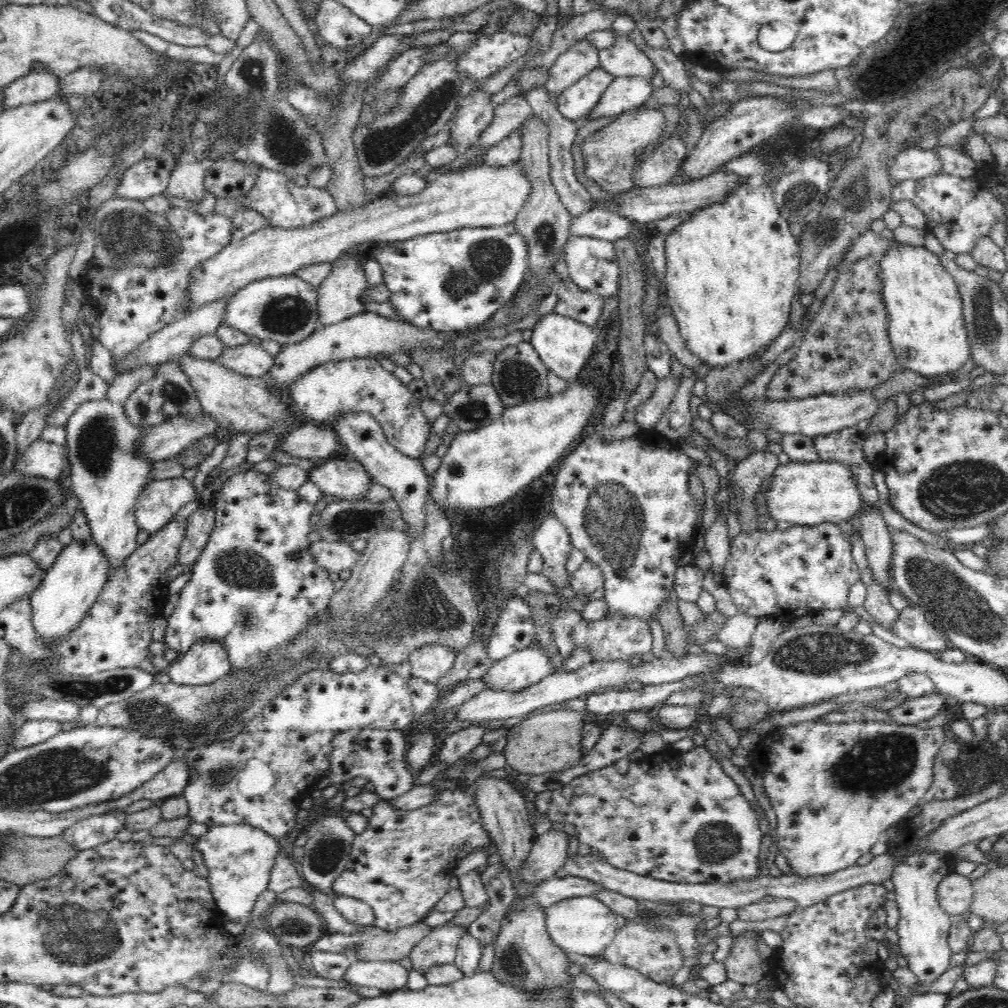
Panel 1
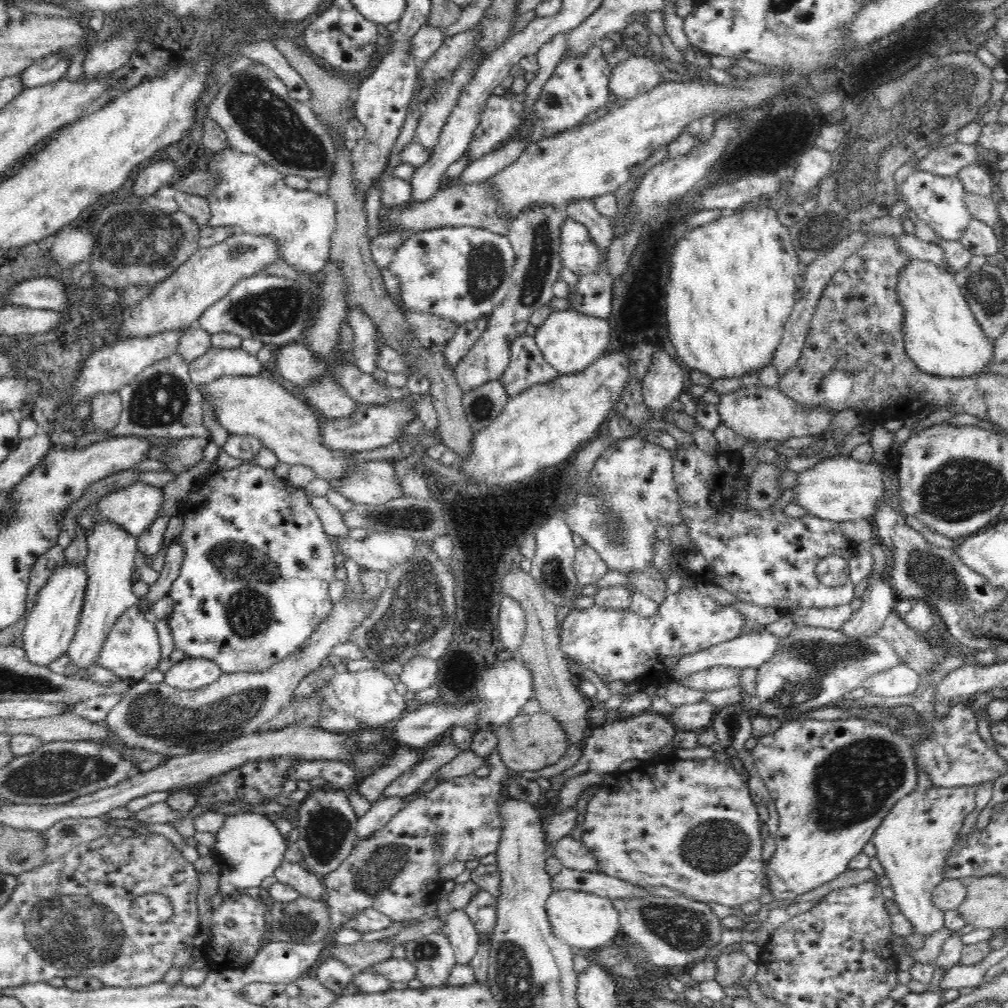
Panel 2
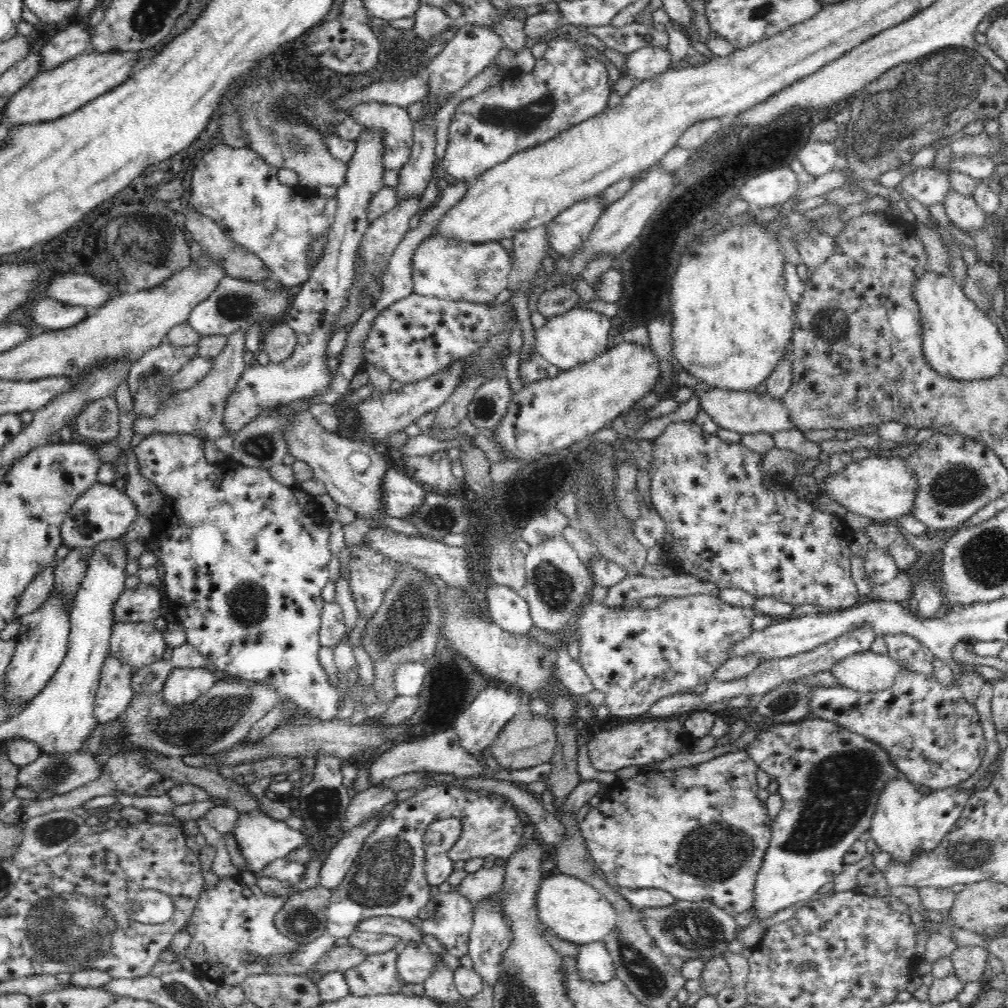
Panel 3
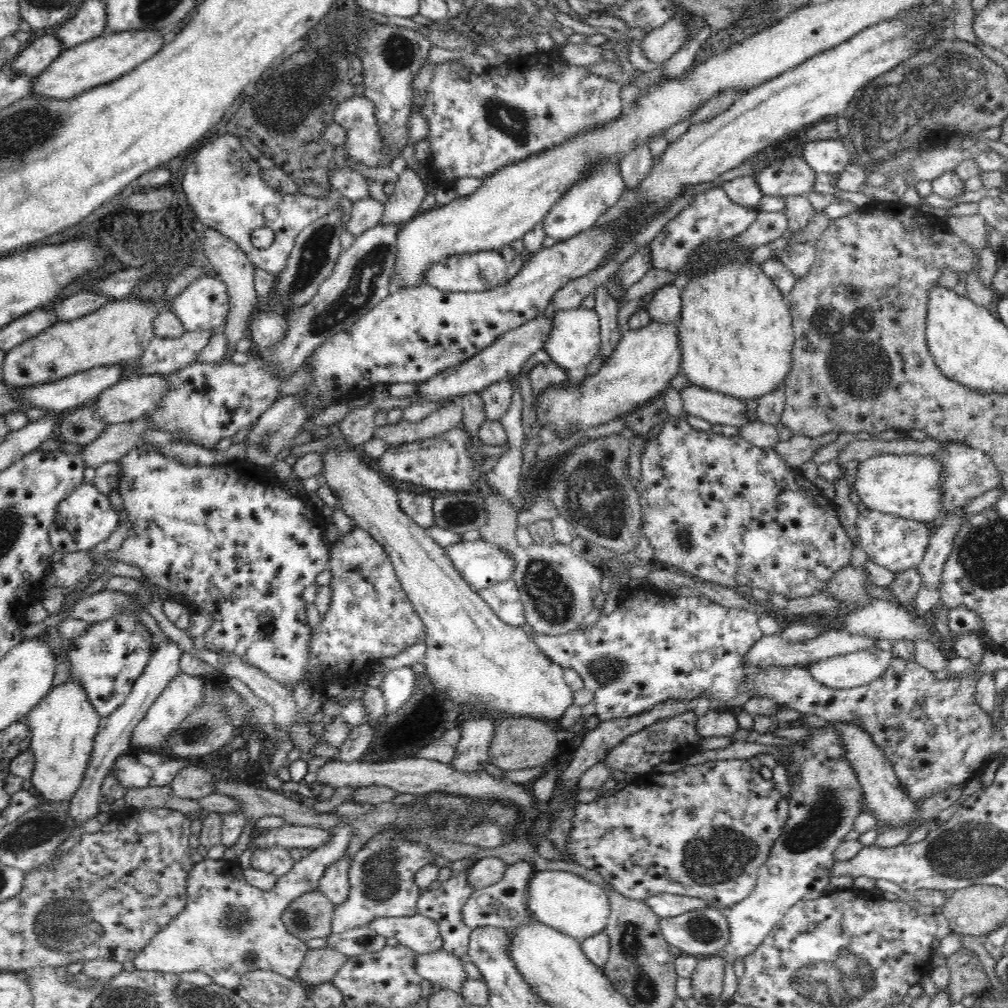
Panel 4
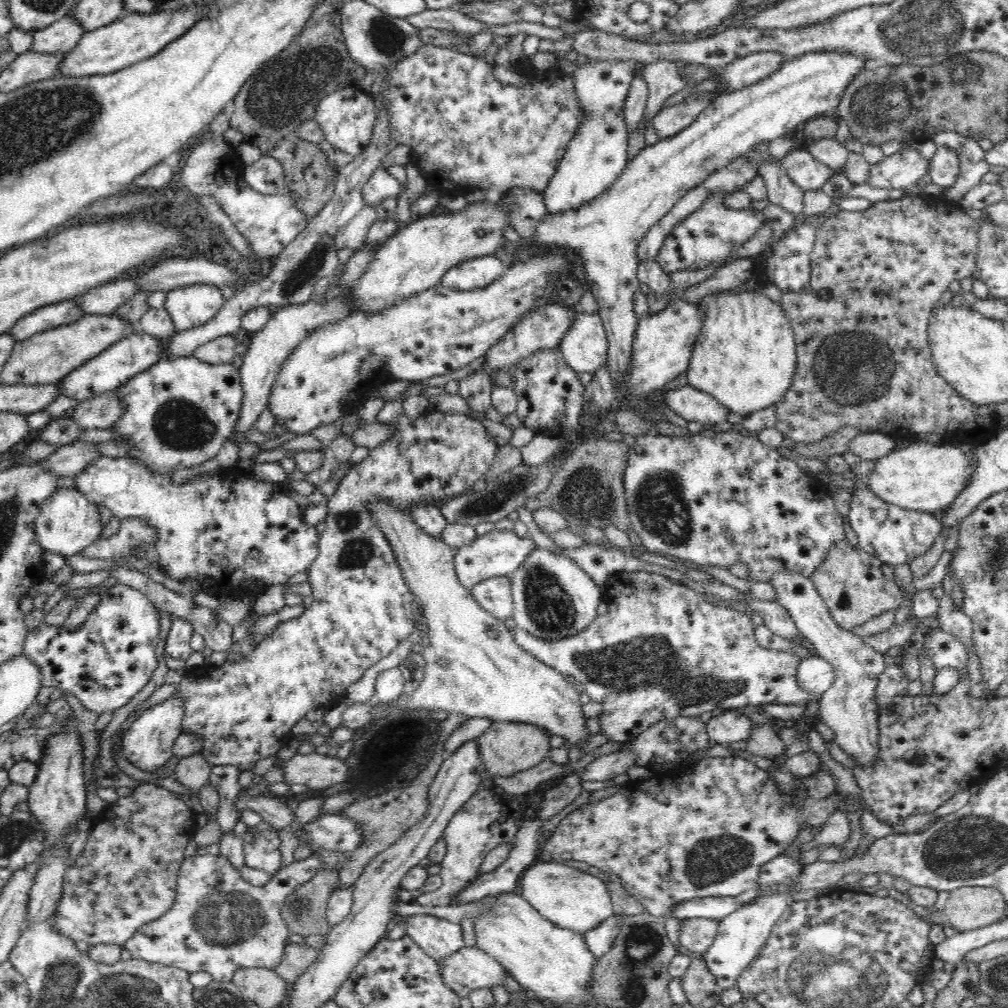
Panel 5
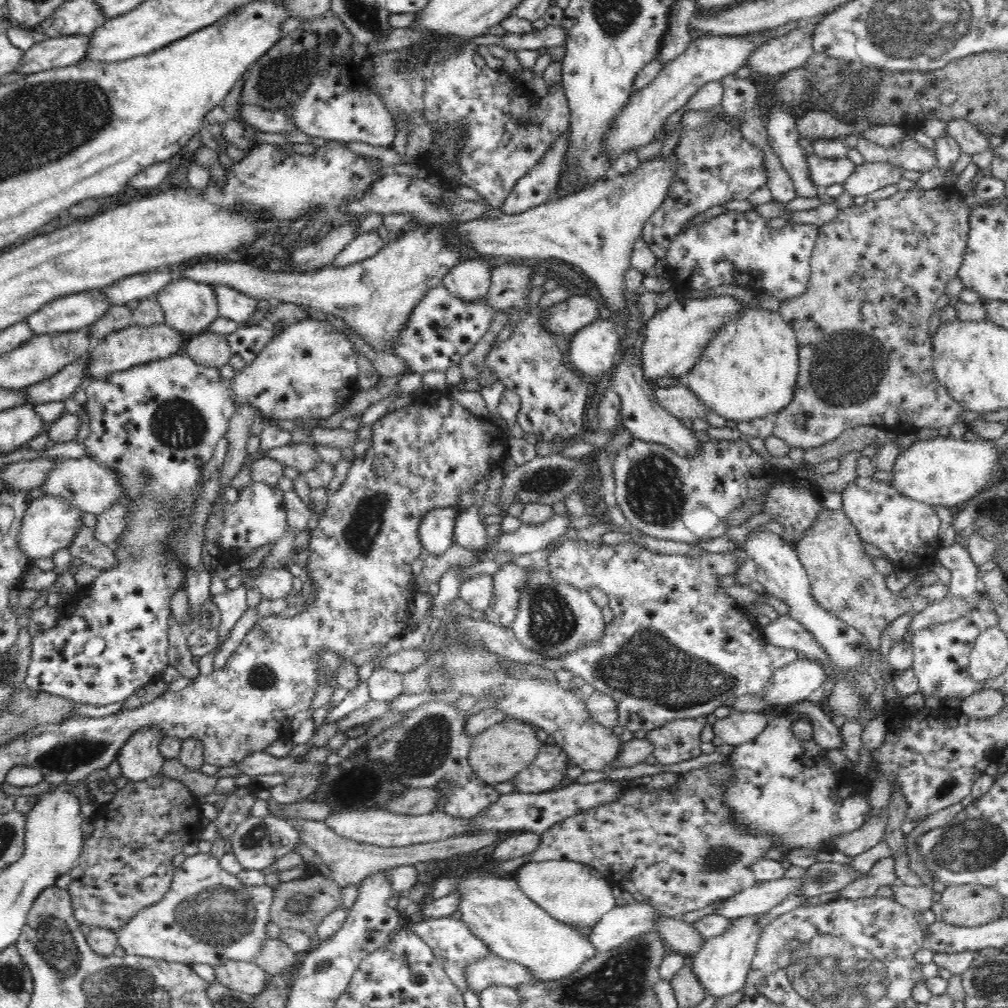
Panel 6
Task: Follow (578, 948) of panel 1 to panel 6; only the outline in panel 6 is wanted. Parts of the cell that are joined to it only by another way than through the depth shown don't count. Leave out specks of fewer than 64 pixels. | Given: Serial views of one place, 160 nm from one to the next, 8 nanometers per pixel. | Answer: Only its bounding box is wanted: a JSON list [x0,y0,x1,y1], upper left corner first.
[517,860,616,927]

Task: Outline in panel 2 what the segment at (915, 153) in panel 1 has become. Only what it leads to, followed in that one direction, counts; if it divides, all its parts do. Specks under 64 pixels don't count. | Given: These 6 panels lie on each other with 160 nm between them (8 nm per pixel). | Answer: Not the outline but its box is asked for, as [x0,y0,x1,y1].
[914,143,985,176]

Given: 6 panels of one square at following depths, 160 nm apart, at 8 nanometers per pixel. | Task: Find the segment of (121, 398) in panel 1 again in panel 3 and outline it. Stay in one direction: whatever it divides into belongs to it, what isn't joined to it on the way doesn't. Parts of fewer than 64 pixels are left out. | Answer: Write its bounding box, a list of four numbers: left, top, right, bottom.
[72,397,120,442]

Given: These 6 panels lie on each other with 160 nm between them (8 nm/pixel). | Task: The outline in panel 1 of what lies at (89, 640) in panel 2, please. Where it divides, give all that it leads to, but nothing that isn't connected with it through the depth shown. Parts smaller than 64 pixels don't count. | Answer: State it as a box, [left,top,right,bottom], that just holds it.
[64,399,153,572]

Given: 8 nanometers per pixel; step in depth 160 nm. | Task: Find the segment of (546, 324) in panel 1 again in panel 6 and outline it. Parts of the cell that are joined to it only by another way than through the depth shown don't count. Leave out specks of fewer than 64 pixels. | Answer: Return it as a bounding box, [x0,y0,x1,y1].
[569,319,620,377]

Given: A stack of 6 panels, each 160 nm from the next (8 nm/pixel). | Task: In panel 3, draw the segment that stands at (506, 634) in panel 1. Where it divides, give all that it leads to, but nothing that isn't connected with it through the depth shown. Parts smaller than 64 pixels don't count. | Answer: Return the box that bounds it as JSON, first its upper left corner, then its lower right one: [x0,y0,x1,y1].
[487,584,533,636]

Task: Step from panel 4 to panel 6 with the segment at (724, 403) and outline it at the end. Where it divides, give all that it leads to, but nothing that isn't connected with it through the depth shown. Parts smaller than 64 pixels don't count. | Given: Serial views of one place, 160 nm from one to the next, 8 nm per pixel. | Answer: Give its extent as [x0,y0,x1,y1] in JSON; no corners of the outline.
[654,382,727,428]

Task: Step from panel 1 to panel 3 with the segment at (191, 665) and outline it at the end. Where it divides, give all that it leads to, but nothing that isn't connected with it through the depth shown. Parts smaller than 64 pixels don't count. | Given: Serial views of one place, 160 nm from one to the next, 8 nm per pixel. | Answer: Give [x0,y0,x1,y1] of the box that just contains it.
[162,667,218,705]

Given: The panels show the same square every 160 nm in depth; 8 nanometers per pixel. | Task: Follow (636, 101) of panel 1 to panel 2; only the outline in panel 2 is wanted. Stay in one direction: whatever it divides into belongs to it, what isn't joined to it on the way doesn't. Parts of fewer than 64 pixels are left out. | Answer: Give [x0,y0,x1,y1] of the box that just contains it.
[609,56,663,103]

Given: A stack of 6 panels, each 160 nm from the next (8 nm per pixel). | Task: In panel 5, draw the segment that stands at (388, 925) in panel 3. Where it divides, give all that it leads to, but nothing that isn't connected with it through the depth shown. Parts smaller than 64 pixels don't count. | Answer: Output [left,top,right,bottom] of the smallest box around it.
[390,914,464,962]

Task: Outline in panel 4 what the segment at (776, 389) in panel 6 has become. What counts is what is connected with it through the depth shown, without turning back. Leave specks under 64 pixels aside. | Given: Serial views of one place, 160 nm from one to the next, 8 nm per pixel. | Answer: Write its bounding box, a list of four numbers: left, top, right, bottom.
[677,258,795,402]

